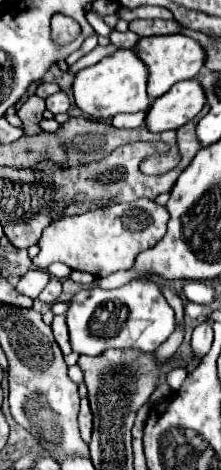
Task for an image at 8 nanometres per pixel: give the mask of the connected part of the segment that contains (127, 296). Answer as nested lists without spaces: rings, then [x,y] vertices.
[[[134,279],[118,289],[84,289],[72,297],[66,313],[70,345],[78,355],[100,355],[106,349],[140,349],[154,353],[174,331],[174,309],[166,303],[162,291],[142,279]]]

